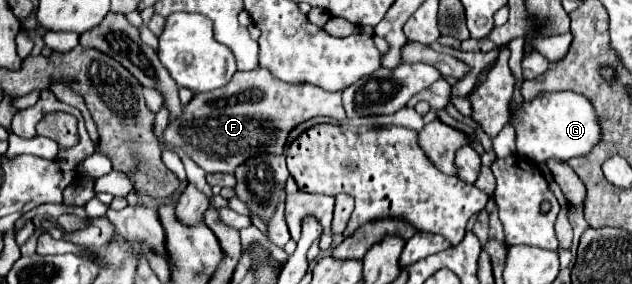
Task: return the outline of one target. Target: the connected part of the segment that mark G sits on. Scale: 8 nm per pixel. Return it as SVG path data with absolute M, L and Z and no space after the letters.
M541 92L531 102L513 104L509 124L515 128L517 154L535 166L547 160L569 160L587 154L599 142L599 124L591 102L575 92Z

